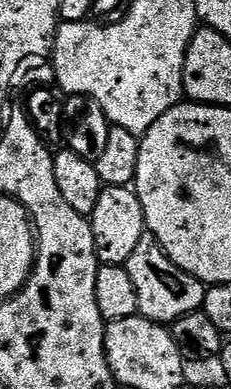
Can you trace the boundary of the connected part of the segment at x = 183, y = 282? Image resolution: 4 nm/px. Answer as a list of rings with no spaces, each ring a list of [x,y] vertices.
[[[144,232],[138,239],[134,255],[130,255],[127,266],[130,280],[134,282],[134,292],[138,295],[139,316],[156,321],[160,325],[171,326],[173,321],[182,319],[187,313],[199,313],[204,308],[206,286],[194,275],[182,271],[161,249],[153,233]]]

